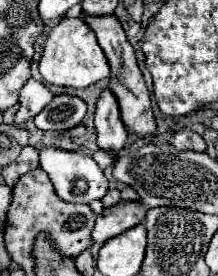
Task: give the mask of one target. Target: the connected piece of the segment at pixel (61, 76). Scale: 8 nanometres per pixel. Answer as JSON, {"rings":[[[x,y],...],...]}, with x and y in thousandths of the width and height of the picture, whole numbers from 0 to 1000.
{"rings":[[[294,62],[220,127],[174,250],[211,301],[266,315],[404,315],[450,301],[459,286],[505,279],[505,236],[440,149],[431,112],[394,91],[385,69],[312,69],[312,62]]]}

